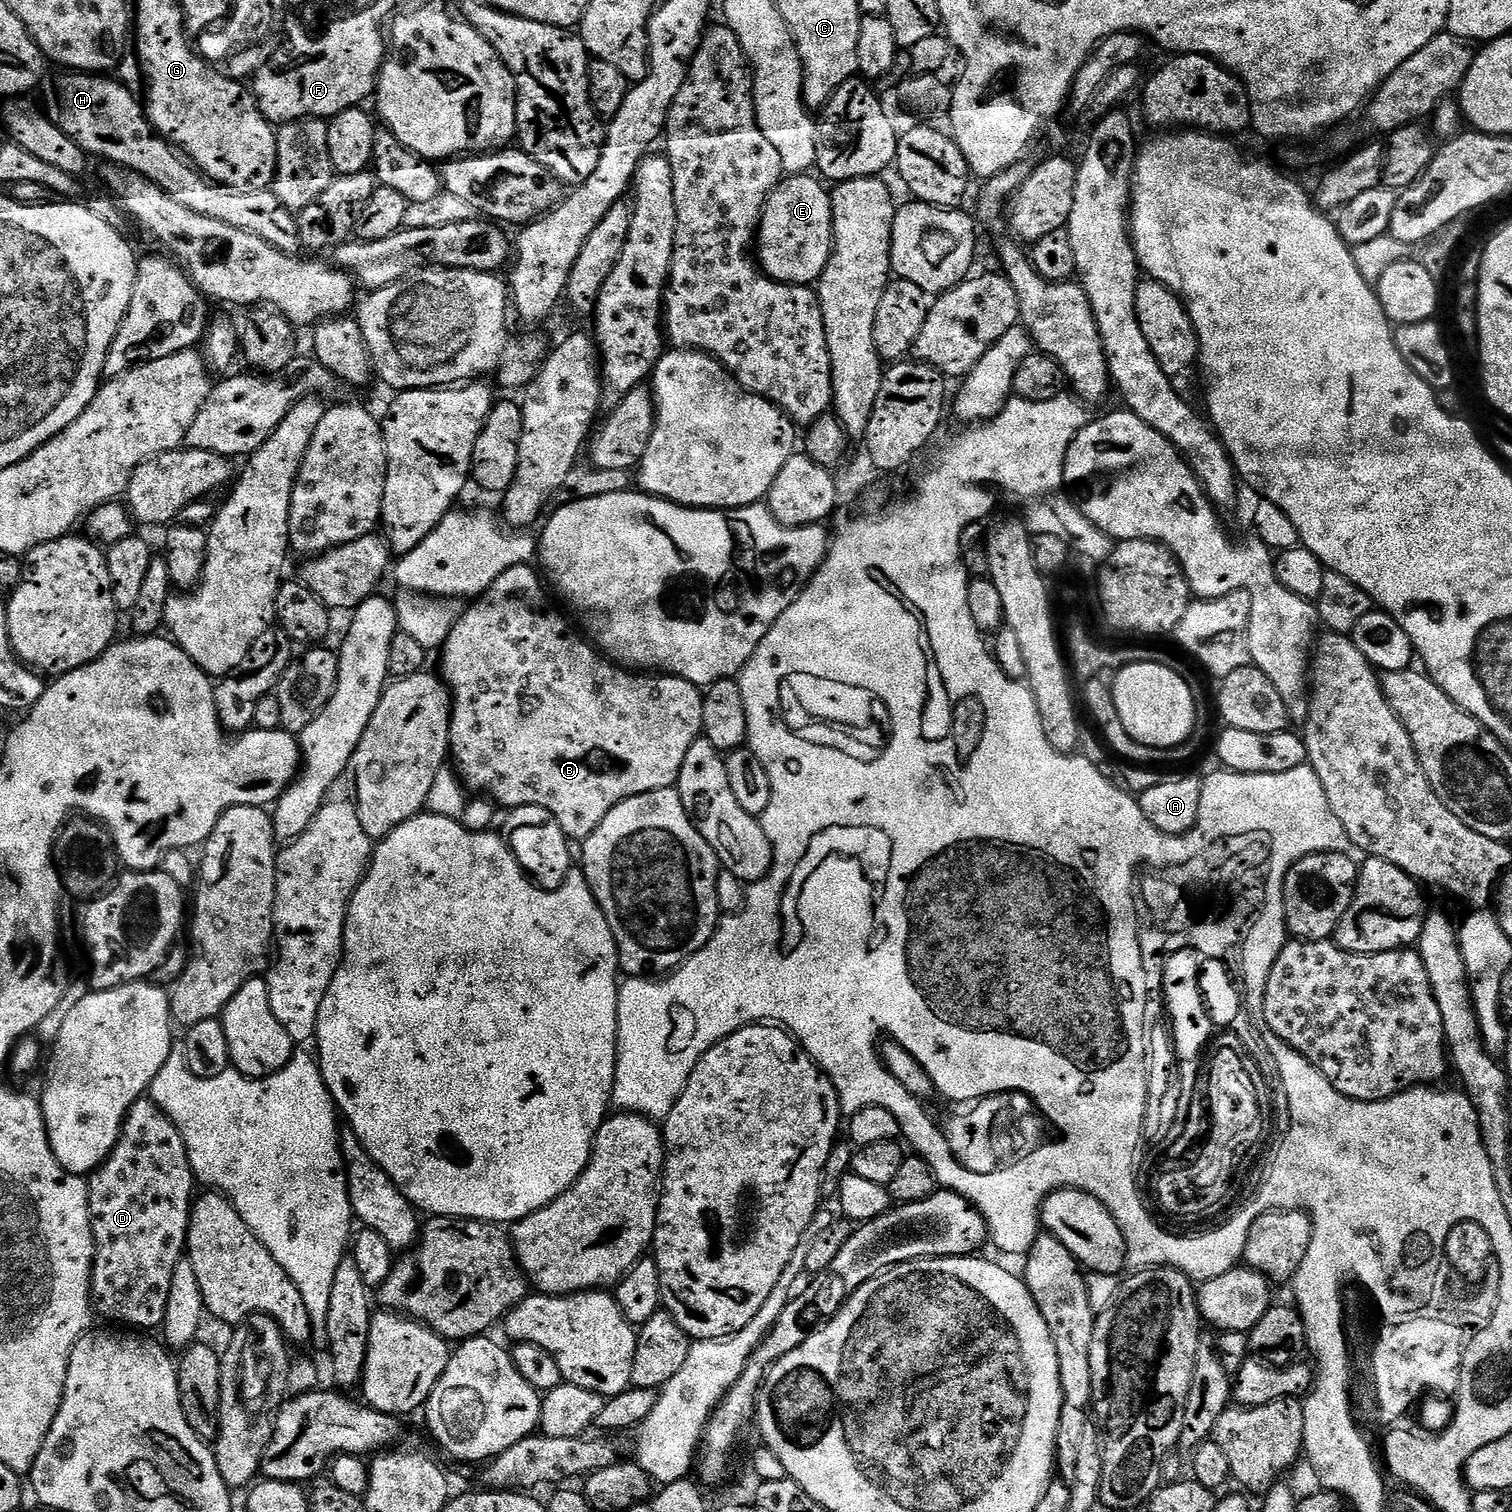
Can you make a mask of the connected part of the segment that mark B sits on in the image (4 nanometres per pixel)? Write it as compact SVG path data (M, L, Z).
M531 563L519 564L518 566L510 566L510 570L506 570L506 574L502 574L497 580L495 580L488 589L485 590L482 595L477 596L475 600L471 601L467 605L468 608L457 615L452 628L448 632L448 637L444 643L440 656L440 669L438 669L438 675L441 680L444 681L449 693L450 693L450 707L452 710L452 721L450 722L450 738L448 739L448 746L450 749L451 759L456 759L454 763L455 771L458 773L460 780L463 783L465 789L471 790L473 793L482 794L478 792L485 792L483 794L489 801L495 802L501 809L511 810L518 807L525 806L538 806L545 807L546 810L553 813L558 826L565 837L569 841L576 840L576 842L584 841L588 835L602 822L602 818L606 818L606 814L610 814L610 810L614 810L614 806L618 806L624 800L629 800L631 796L637 796L638 794L646 794L647 792L653 792L659 788L673 787L680 779L680 771L682 770L682 762L686 758L686 750L690 750L690 746L693 742L703 733L704 723L702 722L702 706L704 705L704 693L697 685L686 682L681 676L669 676L667 674L633 674L631 671L625 670L623 667L617 666L613 661L607 658L601 658L598 655L597 649L593 647L591 643L579 631L572 632L570 625L564 621L564 616L560 612L555 612L554 609L548 605L548 596L544 593L546 589L545 581L542 579L541 573L537 571L535 567L532 569Z

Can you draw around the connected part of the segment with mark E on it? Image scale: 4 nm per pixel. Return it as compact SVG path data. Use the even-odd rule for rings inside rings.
M788 174L768 195L758 225L758 264L765 276L782 284L801 286L812 286L819 281L832 253L832 197L823 186L815 175Z

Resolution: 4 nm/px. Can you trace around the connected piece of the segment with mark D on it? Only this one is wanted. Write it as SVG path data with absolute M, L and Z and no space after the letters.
M142 1098L130 1106L108 1161L87 1177L87 1181L90 1226L96 1243L96 1262L92 1267L95 1311L132 1330L159 1329L164 1323L166 1302L170 1299L174 1266L178 1266L186 1252L188 1223L194 1203L194 1177L182 1134L152 1099Z

